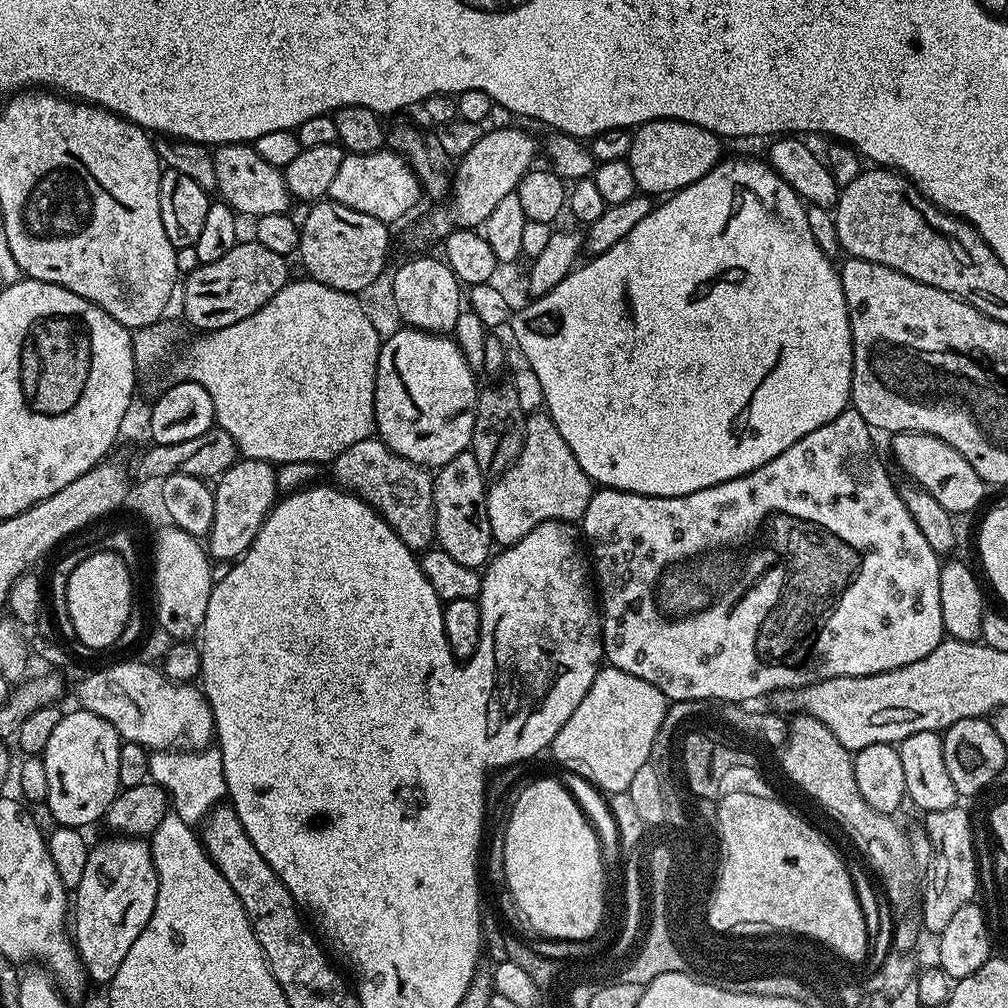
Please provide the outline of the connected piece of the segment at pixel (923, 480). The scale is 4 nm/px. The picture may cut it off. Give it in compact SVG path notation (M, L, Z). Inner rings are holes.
M898 432L891 437L892 456L896 464L901 468L907 479L913 480L926 494L934 494L938 506L942 506L948 512L972 512L984 500L986 485L982 477L942 438L931 436L925 432Z

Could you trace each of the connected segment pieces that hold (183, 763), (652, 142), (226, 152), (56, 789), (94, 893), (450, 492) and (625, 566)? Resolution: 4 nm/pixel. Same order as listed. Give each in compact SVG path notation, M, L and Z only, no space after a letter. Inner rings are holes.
M216 746L199 750L157 749L148 757L148 772L149 779L169 795L172 811L192 827L199 825L227 795L225 768Z
M652 120L635 129L626 159L630 170L634 170L637 189L653 198L660 198L698 182L698 178L720 163L720 144L721 137L697 124L681 120Z
M222 144L215 149L212 162L216 167L216 186L223 203L232 207L233 212L241 217L252 216L251 218L259 218L266 214L278 214L279 212L287 213L290 197L288 187L284 182L283 171L274 166L270 166L270 162L265 162L262 158L258 158L255 147L246 144Z
M75 711L61 715L54 734L50 734L50 742L46 742L42 759L48 787L46 808L52 811L57 825L84 830L95 820L103 821L110 802L121 791L118 764L122 741L106 718L93 712Z
M116 834L108 839L112 840L104 840L101 844L93 843L89 847L82 882L74 889L76 952L84 963L89 981L93 985L101 984L101 986L111 984L114 974L118 974L118 966L122 966L122 958L130 954L130 946L134 946L134 938L138 938L138 934L146 930L158 898L158 874L154 870L151 847L143 839L130 836Z
M466 451L446 462L435 473L432 489L436 515L435 543L442 550L446 550L450 558L462 562L462 566L483 569L493 555L494 541L490 530L490 518L486 514L488 501L486 477L479 469L474 454Z
M845 410L838 414L838 418L826 422L826 426L794 442L794 446L778 454L778 458L758 466L758 470L689 496L647 496L606 487L593 491L582 527L598 581L607 663L618 670L626 670L626 674L634 674L634 678L650 682L650 686L658 686L658 690L662 690L662 694L672 702L748 702L746 700L767 697L784 688L805 688L839 676L873 676L926 658L926 654L937 648L946 636L942 602L938 598L942 560L930 542L922 538L922 530L914 526L914 518L910 518L910 510L906 510L896 492L893 477L888 477L883 462L876 457L872 436L873 429L868 427L862 414Z

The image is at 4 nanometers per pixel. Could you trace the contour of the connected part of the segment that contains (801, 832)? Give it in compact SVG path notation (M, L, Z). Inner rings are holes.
M736 792L736 796L728 796L728 800L718 800L715 831L725 843L724 879L712 908L712 924L716 928L728 928L728 925L746 920L764 920L768 924L819 936L839 948L845 956L857 957L860 961L867 957L868 924L862 918L847 863L843 859L840 861L839 854L824 841L823 834L811 828L794 809L787 808L779 795L772 800L760 800L760 796Z

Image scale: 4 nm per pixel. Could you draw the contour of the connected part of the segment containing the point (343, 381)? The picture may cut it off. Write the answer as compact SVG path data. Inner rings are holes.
M296 278L289 279L286 286L282 286L282 290L278 290L278 294L274 294L274 298L270 298L270 302L266 302L266 306L262 306L262 310L258 310L254 314L250 314L250 318L242 318L242 322L234 322L234 326L226 326L220 328L217 332L209 332L207 334L197 335L197 340L189 346L184 352L184 357L176 364L177 377L180 380L193 380L198 382L198 386L206 389L206 394L210 394L210 402L214 402L214 414L216 415L216 424L222 430L226 430L226 434L230 434L230 438L236 440L236 450L241 457L249 460L264 460L266 463L273 466L281 466L280 464L324 464L334 461L338 458L338 454L342 454L342 450L350 450L350 446L354 446L354 442L362 442L369 439L373 435L376 419L374 418L374 390L376 389L376 367L378 366L378 354L380 353L380 346L382 343L382 335L376 329L374 321L368 317L366 309L360 305L361 297L359 295L343 292L342 290L334 290L330 286L326 286L322 282L313 280L311 278L303 278L304 280L296 280Z

